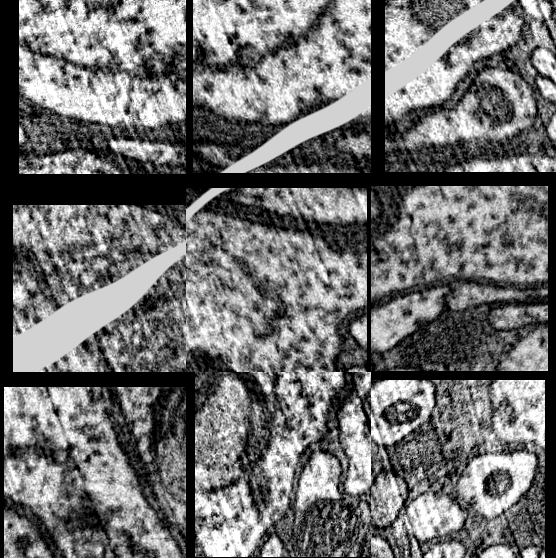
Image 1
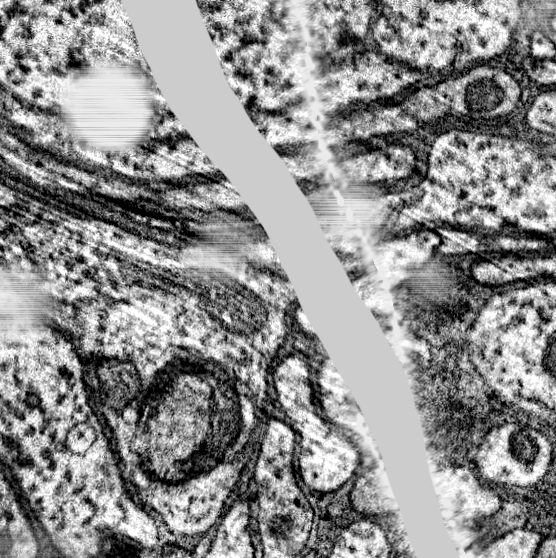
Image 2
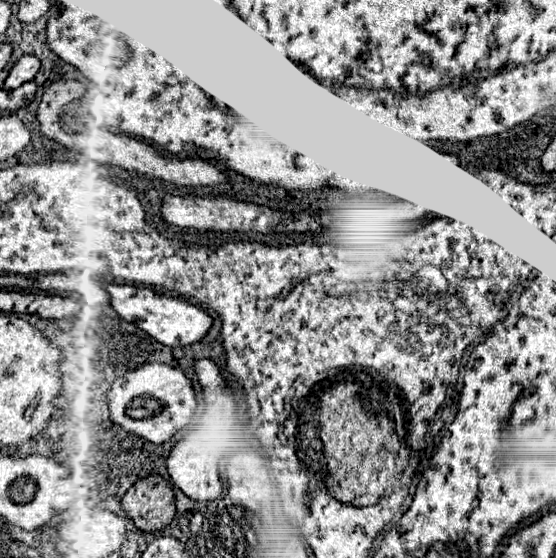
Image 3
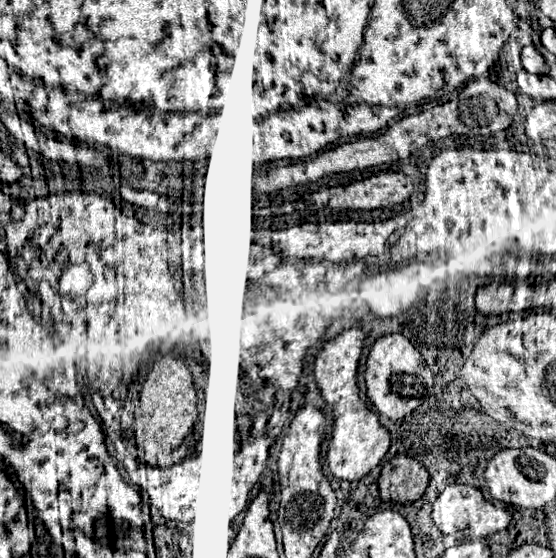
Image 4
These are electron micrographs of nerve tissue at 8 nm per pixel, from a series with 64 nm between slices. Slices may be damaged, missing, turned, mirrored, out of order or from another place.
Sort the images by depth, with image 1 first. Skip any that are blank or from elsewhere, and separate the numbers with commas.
1, 3, 4, 2

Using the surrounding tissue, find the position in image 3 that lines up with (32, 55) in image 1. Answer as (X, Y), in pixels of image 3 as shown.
(539, 63)

